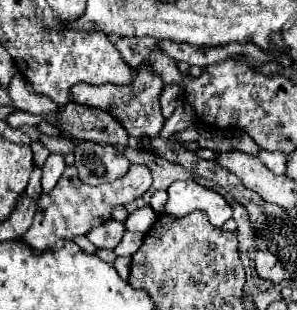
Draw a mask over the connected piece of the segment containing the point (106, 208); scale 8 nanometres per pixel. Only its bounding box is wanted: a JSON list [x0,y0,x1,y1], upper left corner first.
[20,165,152,251]

